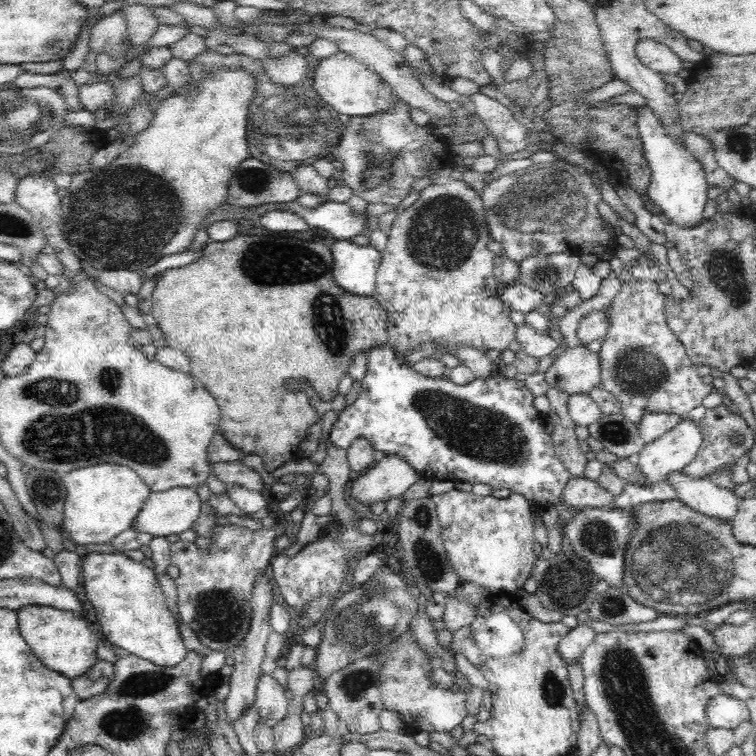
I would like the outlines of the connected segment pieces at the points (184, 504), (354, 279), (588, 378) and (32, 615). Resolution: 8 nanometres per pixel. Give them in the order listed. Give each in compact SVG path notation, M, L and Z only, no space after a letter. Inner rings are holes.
M194 487L152 491L137 514L132 529L155 536L180 534L192 528L201 512L201 498Z
M325 239L328 240L333 257L333 280L344 292L354 293L360 296L371 296L376 285L376 276L381 264L381 252L371 245L360 246L351 240Z
M587 346L568 348L566 352L562 352L557 356L556 360L554 360L544 374L548 386L554 385L561 391L568 393L568 396L573 394L589 394L595 386L601 384L599 354L590 352Z
M34 604L22 606L17 613L21 635L46 668L54 669L68 676L70 680L75 680L78 676L86 674L98 660L96 648L103 637L90 622L74 612Z

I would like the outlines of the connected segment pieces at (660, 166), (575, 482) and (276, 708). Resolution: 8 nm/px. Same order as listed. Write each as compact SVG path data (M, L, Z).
M644 105L637 111L637 128L643 146L643 155L651 170L651 180L646 190L646 198L652 206L656 206L658 214L666 216L680 228L696 228L703 220L703 211L708 199L708 181L706 171L700 160L682 145L680 141L672 139L670 133L666 133L666 127L662 125L652 108Z
M583 474L570 478L562 494L562 501L570 509L606 507L614 499L614 495L610 495L608 490L603 490L597 480L587 480Z
M264 673L260 676L255 704L262 720L282 721L287 718L289 700L286 699L285 692L271 674Z

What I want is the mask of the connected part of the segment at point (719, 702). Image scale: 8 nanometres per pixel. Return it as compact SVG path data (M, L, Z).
M721 694L709 702L708 721L711 728L733 732L744 724L744 720L750 720L750 712L743 701Z

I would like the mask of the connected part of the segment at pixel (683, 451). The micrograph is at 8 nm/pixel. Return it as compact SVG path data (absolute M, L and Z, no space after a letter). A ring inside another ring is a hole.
M681 418L677 425L668 427L653 443L645 444L645 447L637 454L635 461L644 473L645 479L638 487L650 488L652 484L668 480L667 476L670 473L682 471L696 458L702 442L702 431L698 423L690 418Z

